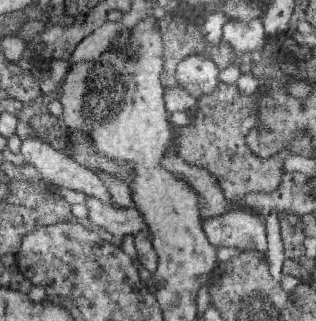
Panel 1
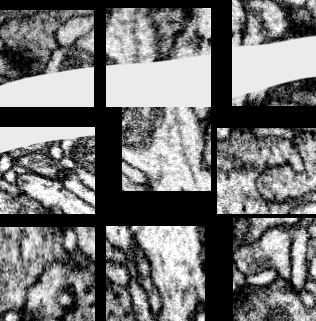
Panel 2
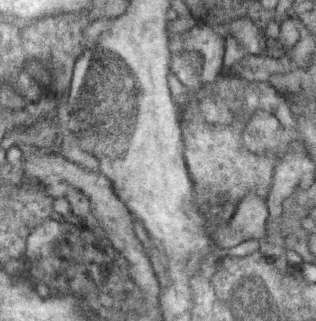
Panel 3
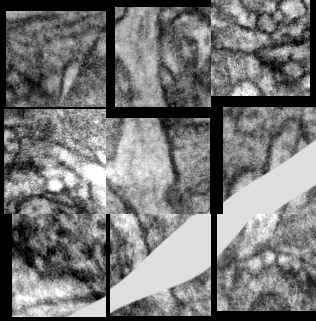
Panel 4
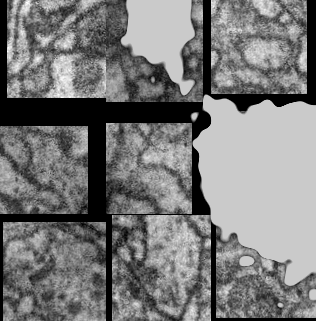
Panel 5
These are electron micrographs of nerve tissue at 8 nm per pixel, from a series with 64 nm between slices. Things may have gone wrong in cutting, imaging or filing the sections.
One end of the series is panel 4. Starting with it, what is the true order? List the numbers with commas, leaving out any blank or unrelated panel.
4, 3, 2, 1, 5

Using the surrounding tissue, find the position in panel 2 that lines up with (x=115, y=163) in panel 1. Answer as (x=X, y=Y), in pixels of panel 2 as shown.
(x=144, y=166)

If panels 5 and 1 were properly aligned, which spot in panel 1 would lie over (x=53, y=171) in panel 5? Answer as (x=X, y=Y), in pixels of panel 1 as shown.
(x=92, y=157)

